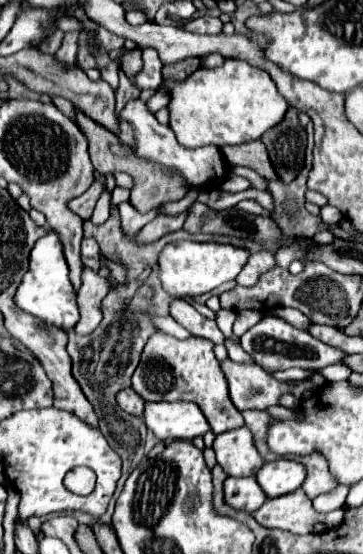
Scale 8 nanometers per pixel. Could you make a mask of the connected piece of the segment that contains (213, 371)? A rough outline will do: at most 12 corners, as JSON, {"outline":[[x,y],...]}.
{"outline":[[156,330],[132,388],[188,400],[214,434],[244,426],[208,338]]}

